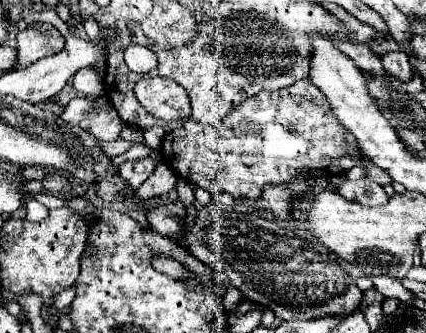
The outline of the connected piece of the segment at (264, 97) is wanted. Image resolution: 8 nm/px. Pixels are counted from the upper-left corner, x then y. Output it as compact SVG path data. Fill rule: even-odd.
M297 81L293 83L291 87L285 87L285 89L279 89L279 91L261 91L245 101L241 101L241 105L237 105L235 113L227 113L217 125L205 125L205 123L197 123L197 121L185 121L179 129L173 129L173 131L167 131L165 133L165 141L161 141L161 157L163 157L163 163L167 167L171 167L173 171L179 173L179 177L191 181L193 185L201 187L201 189L207 189L211 195L217 195L217 193L229 193L229 195L235 195L235 197L247 197L247 199L257 199L261 197L261 191L267 183L285 183L293 177L315 177L315 175L321 175L325 169L335 169L337 167L337 173L343 173L343 171L349 171L351 167L363 167L363 153L355 141L355 137L337 121L337 117L333 117L333 111L327 103L327 99L323 97L323 93L311 85L309 81Z

